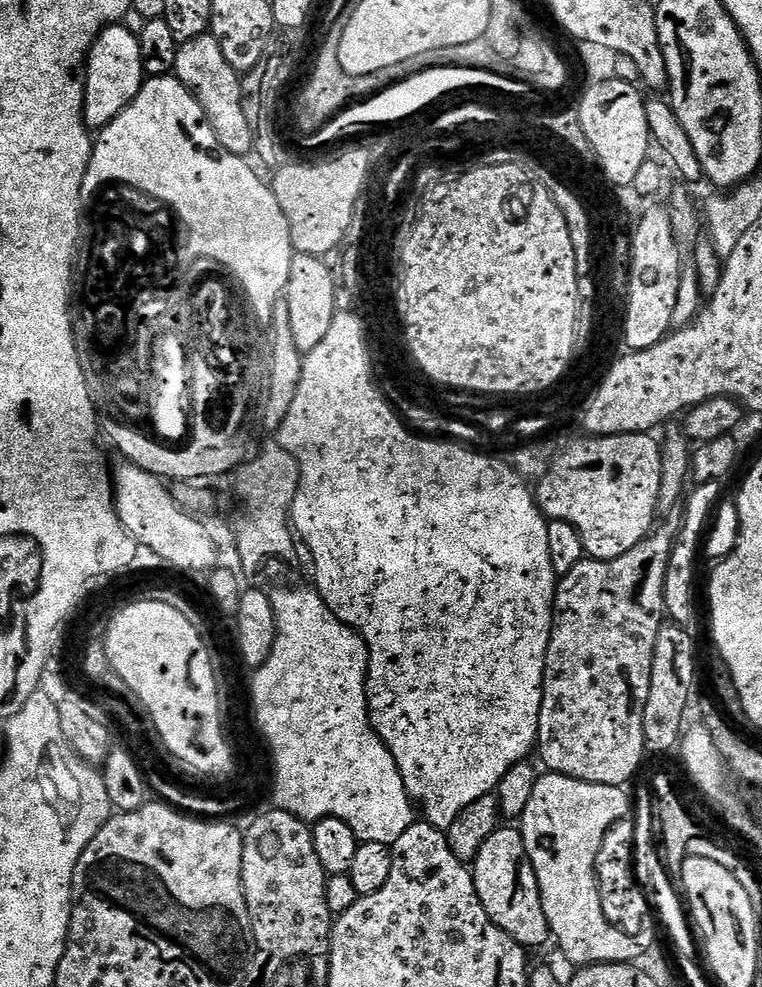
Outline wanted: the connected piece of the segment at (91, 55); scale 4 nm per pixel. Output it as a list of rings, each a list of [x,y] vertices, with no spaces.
[[[124,27],[104,29],[88,51],[84,81],[84,120],[92,130],[103,130],[111,120],[118,118],[118,114],[122,114],[122,110],[139,94],[146,79],[139,35],[133,29],[131,32]]]

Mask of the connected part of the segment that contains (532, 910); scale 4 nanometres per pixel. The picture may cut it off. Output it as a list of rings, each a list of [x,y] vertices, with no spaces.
[[[501,826],[494,834],[490,834],[482,850],[478,850],[478,858],[470,871],[486,914],[490,914],[490,918],[502,931],[510,934],[514,942],[521,944],[525,950],[533,950],[552,940],[550,922],[546,922],[546,910],[542,910],[538,878],[534,874],[524,834],[519,827]]]

